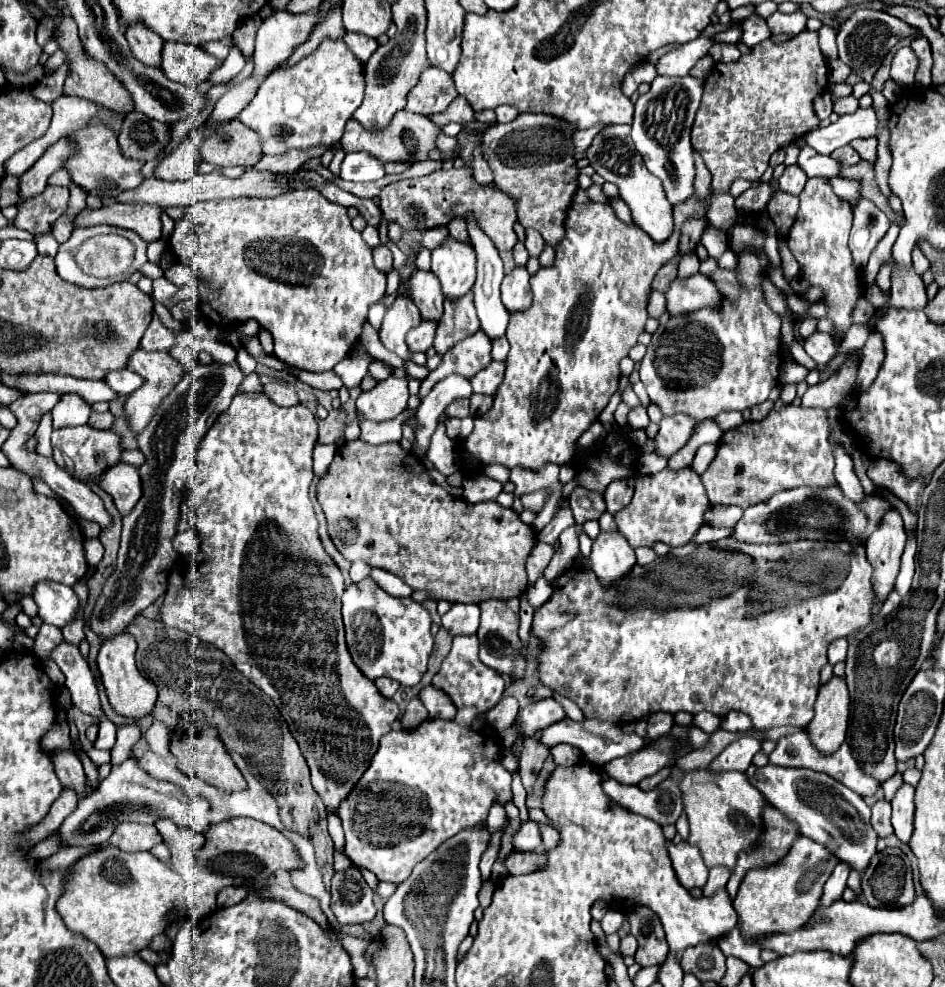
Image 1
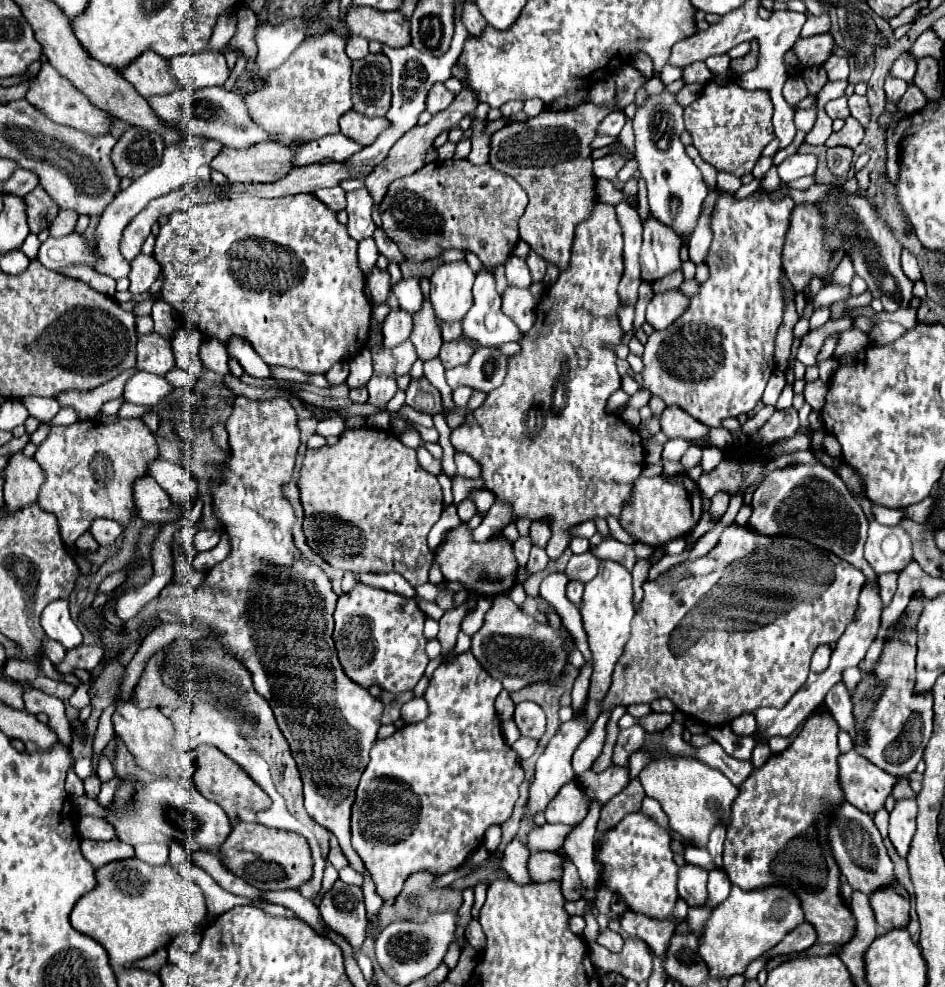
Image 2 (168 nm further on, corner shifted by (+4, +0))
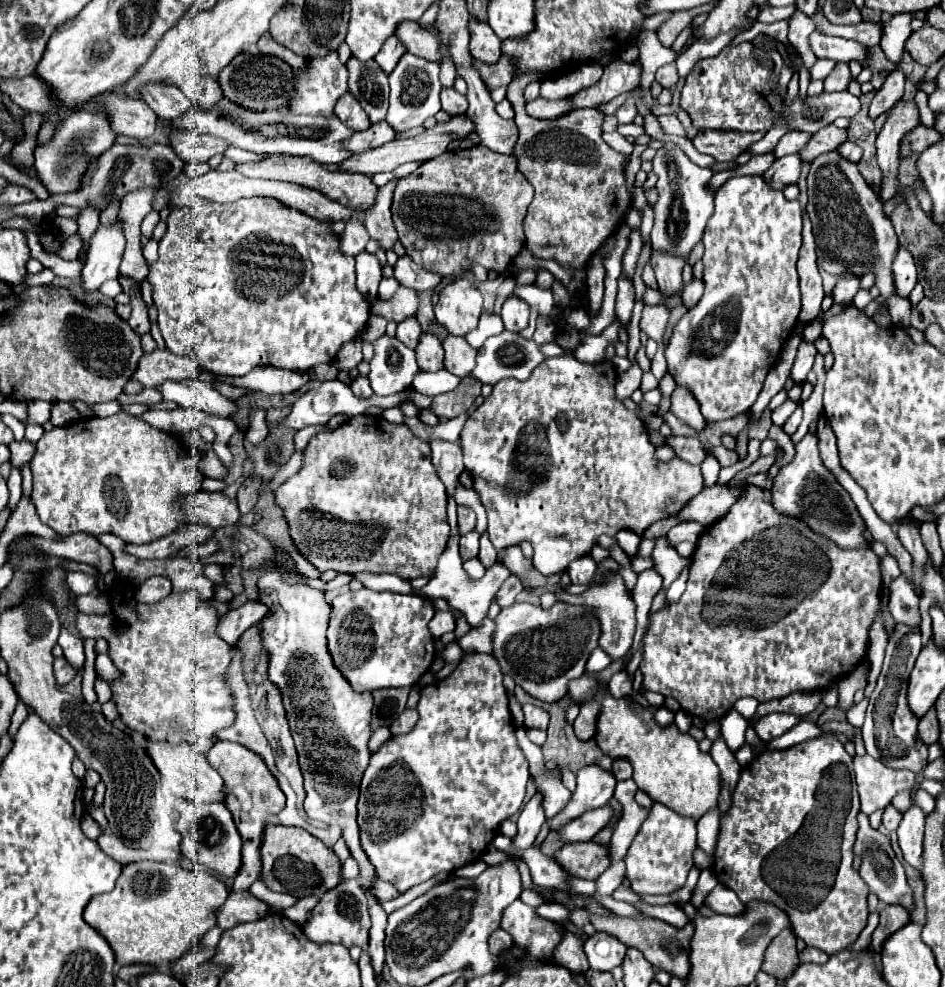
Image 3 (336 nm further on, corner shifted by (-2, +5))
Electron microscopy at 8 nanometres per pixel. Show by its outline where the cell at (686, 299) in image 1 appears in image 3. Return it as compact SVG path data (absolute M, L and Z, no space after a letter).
M644 306L642 310L642 318L640 318L640 330L646 332L648 338L656 340L660 344L662 350L662 336L664 336L664 328L668 322L668 314L670 310L666 306Z

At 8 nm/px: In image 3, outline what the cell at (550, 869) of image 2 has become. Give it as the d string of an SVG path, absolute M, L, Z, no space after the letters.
M574 842L556 854L556 862L576 878L596 880L610 866L610 850L596 842Z

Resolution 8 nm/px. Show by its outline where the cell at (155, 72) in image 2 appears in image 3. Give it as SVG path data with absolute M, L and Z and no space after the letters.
M150 84L144 88L140 96L156 112L160 120L174 120L192 106L192 102L180 88L164 84Z

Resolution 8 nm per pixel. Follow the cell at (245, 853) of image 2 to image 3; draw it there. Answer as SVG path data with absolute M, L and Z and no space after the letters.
M266 826L264 842L260 848L262 854L262 874L264 884L274 892L284 892L294 898L304 896L322 896L326 890L332 890L332 886L338 886L342 882L342 862L338 856L328 850L322 840L312 836L310 832L302 828L292 826Z

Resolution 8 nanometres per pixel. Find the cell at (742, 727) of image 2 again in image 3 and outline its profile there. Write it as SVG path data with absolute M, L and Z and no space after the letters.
M768 714L754 724L754 730L762 742L770 742L792 730L798 722L800 718L794 714Z

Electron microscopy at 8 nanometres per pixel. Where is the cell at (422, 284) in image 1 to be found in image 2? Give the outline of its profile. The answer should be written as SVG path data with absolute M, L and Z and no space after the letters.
M424 299L422 309L414 313L414 329L410 341L416 347L416 353L422 361L428 361L438 355L442 345L442 333L438 327L438 319L432 313L430 299Z

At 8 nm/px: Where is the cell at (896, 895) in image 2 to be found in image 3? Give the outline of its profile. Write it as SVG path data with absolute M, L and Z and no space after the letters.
M884 906L880 910L880 924L872 934L872 948L876 954L882 952L884 942L890 938L890 934L898 932L910 922L910 914L902 906Z

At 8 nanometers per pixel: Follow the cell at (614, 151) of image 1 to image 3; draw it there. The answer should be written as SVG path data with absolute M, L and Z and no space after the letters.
M652 252L650 262L652 262L652 268L656 272L660 294L666 298L678 296L684 288L682 268L686 262L682 258L676 258L672 254L662 254L662 252Z

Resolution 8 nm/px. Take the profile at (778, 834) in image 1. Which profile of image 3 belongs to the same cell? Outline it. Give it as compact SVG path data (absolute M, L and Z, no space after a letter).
M834 736L806 740L786 750L764 750L742 768L740 780L732 792L732 806L720 820L718 846L712 866L714 876L720 884L734 890L746 904L750 900L768 900L770 904L782 908L782 912L790 918L794 936L804 940L806 946L818 948L828 956L838 954L856 942L868 918L866 898L870 890L852 868L858 812L860 800L854 786L852 756Z

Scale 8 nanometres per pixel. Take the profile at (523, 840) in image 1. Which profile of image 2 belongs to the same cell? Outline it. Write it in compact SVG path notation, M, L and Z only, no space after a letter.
M546 823L542 827L536 825L528 833L526 845L528 845L530 853L534 853L534 851L556 851L562 847L562 841L570 833L570 829L572 827L568 827L568 825L550 825L550 823Z

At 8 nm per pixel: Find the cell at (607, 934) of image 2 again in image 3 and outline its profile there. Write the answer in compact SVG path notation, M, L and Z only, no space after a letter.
M596 932L584 942L584 952L588 956L592 970L612 970L622 964L626 956L626 946L604 932Z

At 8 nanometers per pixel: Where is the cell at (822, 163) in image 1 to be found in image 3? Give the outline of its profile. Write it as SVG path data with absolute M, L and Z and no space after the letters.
M790 154L790 156L778 158L762 176L770 184L770 188L784 190L788 184L796 184L798 182L800 168L802 168L802 162L800 162L798 154Z

